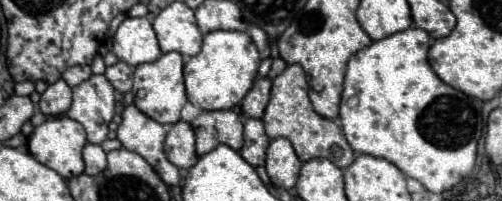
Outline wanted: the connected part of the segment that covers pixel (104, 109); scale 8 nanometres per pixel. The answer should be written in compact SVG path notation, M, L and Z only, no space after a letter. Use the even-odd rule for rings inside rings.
M91 75L87 81L83 81L81 85L73 87L73 103L71 109L67 111L67 115L75 121L79 121L85 131L87 131L87 139L95 145L101 145L107 139L109 133L109 123L113 121L115 115L115 97L113 97L115 89L109 83L109 79L105 75Z

